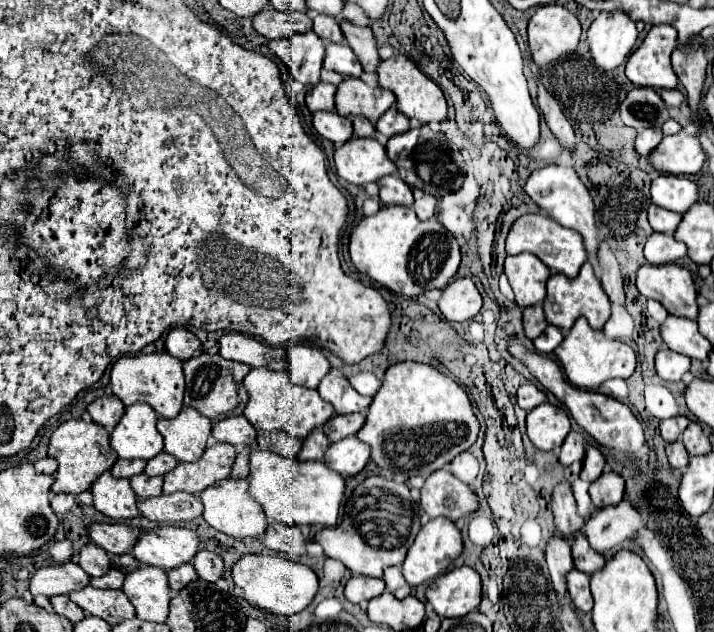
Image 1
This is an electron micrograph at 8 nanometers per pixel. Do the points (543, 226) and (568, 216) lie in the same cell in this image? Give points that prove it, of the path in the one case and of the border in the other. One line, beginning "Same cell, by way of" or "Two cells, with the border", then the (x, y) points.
Two cells, with the border (542, 212), (553, 221), (564, 226), (564, 228), (571, 228), (582, 235), (587, 252), (587, 261)

